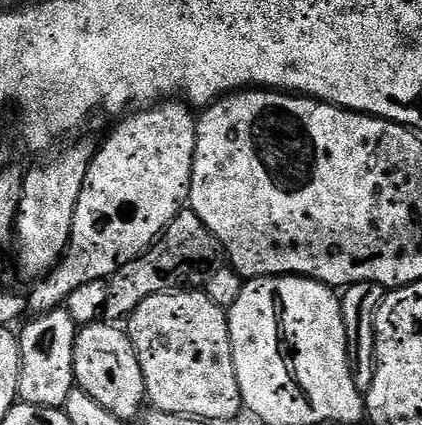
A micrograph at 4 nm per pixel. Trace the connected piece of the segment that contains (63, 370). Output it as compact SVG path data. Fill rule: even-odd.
M64 309L49 311L46 315L31 318L29 321L31 323L23 331L20 331L18 341L22 350L18 398L23 403L31 403L37 407L65 408L68 401L68 393L76 390L74 382L74 337L76 325L72 321L72 317Z

